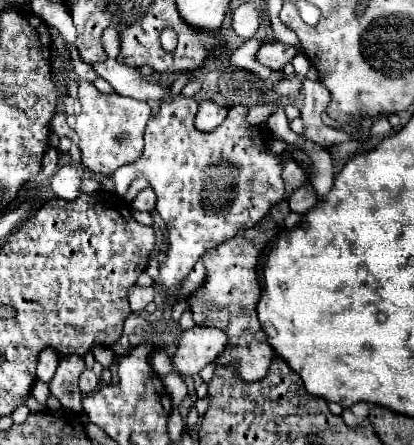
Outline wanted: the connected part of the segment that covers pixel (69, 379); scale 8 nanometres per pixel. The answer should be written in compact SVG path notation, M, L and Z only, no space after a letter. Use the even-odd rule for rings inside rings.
M76 354L64 356L58 364L54 378L50 380L50 392L62 402L66 410L72 410L72 412L82 410L82 402L80 402L82 394L78 388L78 378L84 368L86 366L82 356L76 356Z

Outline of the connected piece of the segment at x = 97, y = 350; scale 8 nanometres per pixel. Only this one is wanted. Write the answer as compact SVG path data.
M94 344L94 348L92 348L92 354L94 354L94 358L104 366L104 368L110 368L110 364L114 362L114 352L108 348L108 346L98 346L98 344Z

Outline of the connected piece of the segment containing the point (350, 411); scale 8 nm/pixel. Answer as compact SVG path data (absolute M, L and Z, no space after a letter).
M358 402L352 408L346 408L342 412L342 418L344 418L344 422L346 422L348 428L356 428L356 426L360 426L364 422L364 418L368 416L368 410L370 410L370 404Z

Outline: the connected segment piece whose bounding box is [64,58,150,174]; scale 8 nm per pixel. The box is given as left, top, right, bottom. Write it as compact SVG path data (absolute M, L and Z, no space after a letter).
M68 58L64 64L68 76L78 82L78 100L82 104L82 112L76 118L74 132L78 134L78 146L82 152L82 166L88 172L102 174L114 172L116 168L136 162L144 148L144 126L150 120L150 106L146 102L124 98L118 94L100 94L92 82L78 80L74 74L74 62Z

